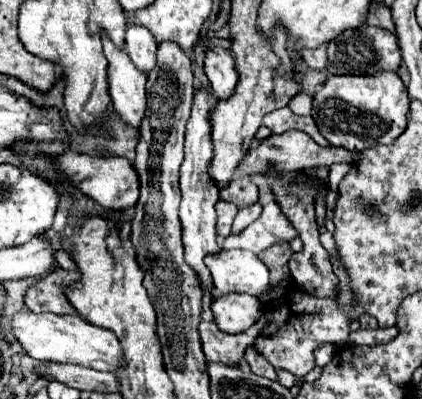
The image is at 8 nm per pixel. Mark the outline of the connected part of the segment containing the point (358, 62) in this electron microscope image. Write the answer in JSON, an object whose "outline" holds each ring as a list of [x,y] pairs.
{"outline":[[[360,26],[356,30],[346,30],[336,42],[328,42],[328,74],[372,74],[374,70],[398,70],[402,58],[398,40],[392,32],[376,26]]]}

